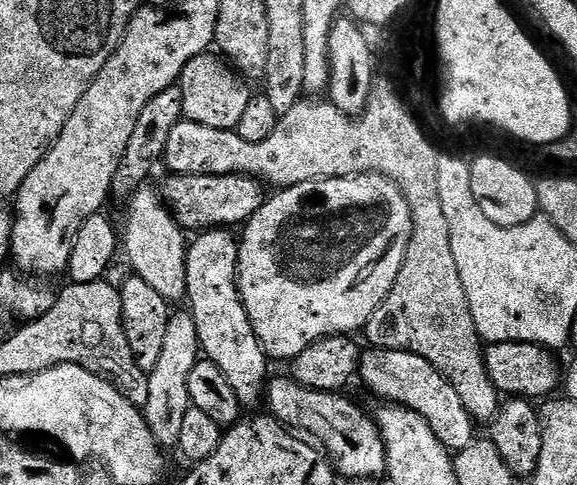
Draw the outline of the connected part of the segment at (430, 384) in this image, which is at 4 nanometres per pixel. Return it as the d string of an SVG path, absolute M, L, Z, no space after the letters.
M371 347L370 352L363 351L358 362L358 376L366 383L366 388L382 402L390 406L407 408L420 414L432 426L436 438L457 454L474 443L476 439L476 422L464 410L464 402L460 402L460 394L445 378L424 358L411 352L388 350L387 348Z

